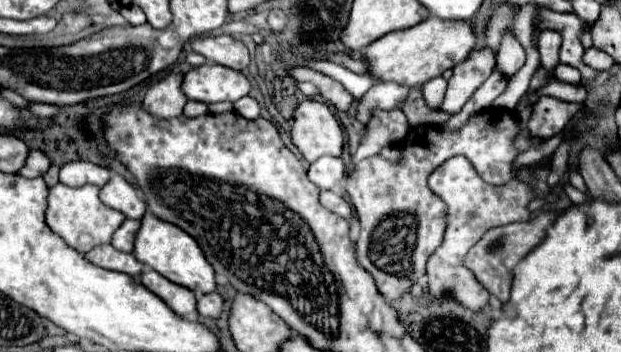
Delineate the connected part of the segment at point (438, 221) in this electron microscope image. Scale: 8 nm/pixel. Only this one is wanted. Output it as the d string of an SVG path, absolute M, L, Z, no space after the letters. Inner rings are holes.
M484 110L474 114L460 128L416 126L400 142L400 158L388 160L380 154L364 158L356 164L346 180L346 192L360 220L358 262L372 274L380 294L392 302L398 300L426 272L428 256L442 244L448 220L448 208L428 186L428 174L446 158L465 155L479 176L490 184L508 184L516 172L512 170L522 150L516 148L516 138L522 132L514 112ZM430 132L430 144L424 140Z

